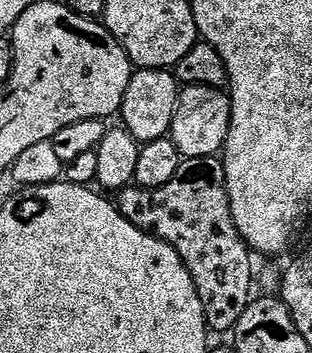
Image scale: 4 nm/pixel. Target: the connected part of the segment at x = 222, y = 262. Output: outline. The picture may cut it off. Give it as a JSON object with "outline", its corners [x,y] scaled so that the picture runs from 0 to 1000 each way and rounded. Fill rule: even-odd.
{"outline":[[[702,445],[596,448],[580,456],[571,487],[545,521],[519,521],[519,533],[455,533],[433,521],[369,552],[372,584],[455,657],[490,663],[545,691],[583,725],[609,771],[622,805],[635,816],[635,839],[647,850],[647,873],[660,884],[670,938],[753,938],[763,907],[776,907],[776,884],[814,853],[814,765],[808,776],[811,711],[795,705],[782,674],[750,635],[750,612],[737,601],[737,555],[724,544],[724,487],[715,456]]]}

